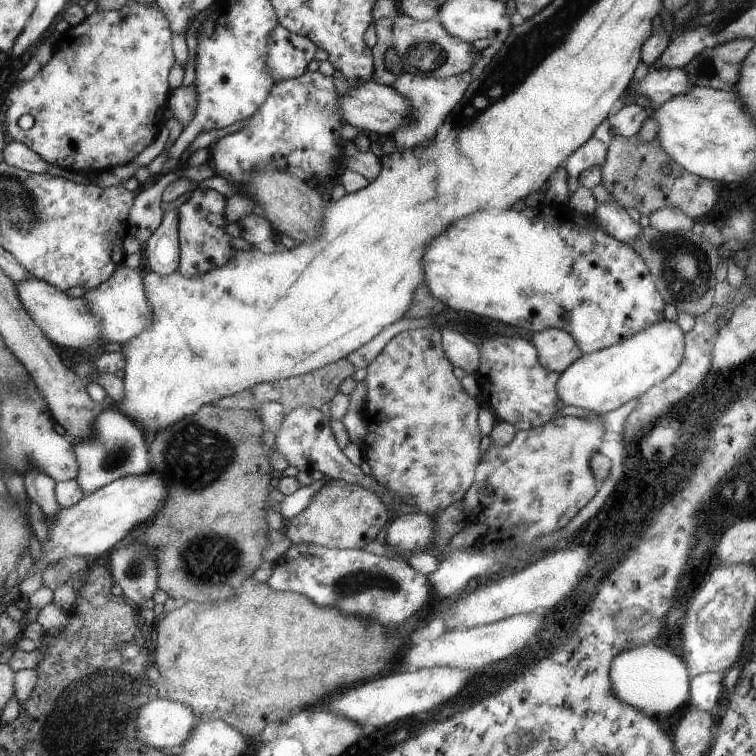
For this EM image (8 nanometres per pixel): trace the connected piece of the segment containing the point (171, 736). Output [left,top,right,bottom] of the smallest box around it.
[138,700,198,750]

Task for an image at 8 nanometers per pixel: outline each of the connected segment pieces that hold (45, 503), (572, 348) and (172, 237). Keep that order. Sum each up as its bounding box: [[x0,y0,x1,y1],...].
[[24,467,64,519],[532,329,584,373],[142,209,179,277]]

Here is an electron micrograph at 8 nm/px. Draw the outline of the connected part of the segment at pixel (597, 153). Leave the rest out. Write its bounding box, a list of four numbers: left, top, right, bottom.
[564,137,607,190]

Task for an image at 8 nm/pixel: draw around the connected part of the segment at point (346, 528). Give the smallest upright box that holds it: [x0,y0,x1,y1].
[285,479,388,549]

